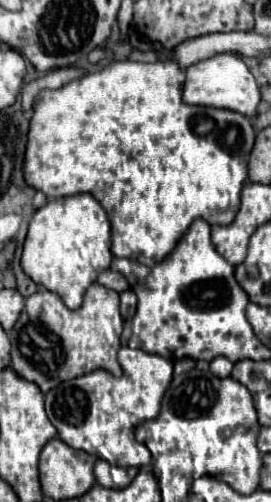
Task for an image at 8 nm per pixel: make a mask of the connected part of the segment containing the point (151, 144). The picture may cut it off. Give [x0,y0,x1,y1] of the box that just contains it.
[25,61,255,267]

